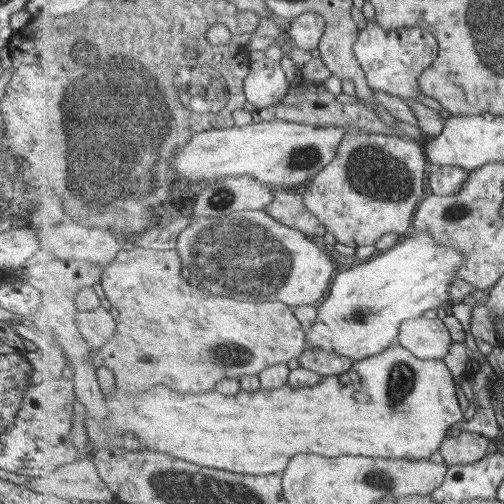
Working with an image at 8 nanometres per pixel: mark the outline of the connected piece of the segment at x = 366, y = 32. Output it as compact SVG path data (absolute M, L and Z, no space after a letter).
M373 17L360 31L354 52L371 90L379 95L387 92L403 99L411 97L412 100L417 100L417 96L423 94L418 84L419 76L438 59L440 44L427 29L415 26L386 30L377 22L377 18Z

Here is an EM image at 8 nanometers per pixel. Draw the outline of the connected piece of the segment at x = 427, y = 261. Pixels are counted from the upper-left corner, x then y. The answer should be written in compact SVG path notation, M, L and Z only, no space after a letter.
M431 232L408 234L405 240L382 252L372 260L337 273L329 297L319 305L317 319L306 336L308 348L321 348L323 352L335 352L354 361L375 356L397 344L399 326L403 319L415 318L449 303L449 284L457 279L457 271L465 261L465 254L459 248L441 246L435 242Z

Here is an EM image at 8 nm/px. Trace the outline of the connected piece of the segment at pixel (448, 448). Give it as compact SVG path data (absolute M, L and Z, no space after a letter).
M452 433L443 439L440 454L450 466L470 465L477 460L484 460L489 455L491 442L491 438L477 433Z

